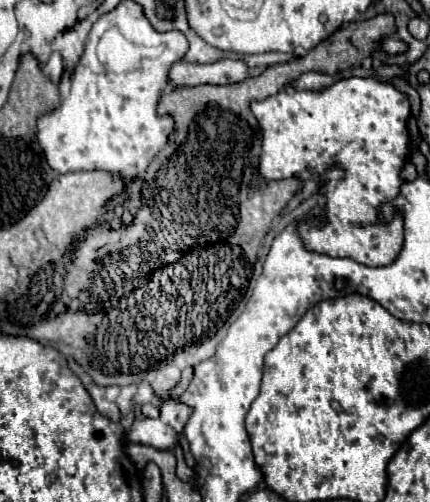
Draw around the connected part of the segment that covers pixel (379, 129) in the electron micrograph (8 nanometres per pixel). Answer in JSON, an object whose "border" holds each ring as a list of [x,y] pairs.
{"border":[[[347,78],[347,80],[339,80],[335,82],[333,86],[329,86],[327,90],[323,92],[279,92],[277,96],[269,96],[265,100],[259,100],[259,102],[251,102],[251,112],[255,114],[255,118],[259,120],[259,126],[263,130],[263,152],[261,152],[261,158],[259,158],[259,174],[261,178],[265,180],[281,180],[281,178],[291,178],[299,172],[305,172],[305,168],[319,176],[321,182],[325,184],[323,186],[323,192],[327,196],[327,204],[323,206],[325,208],[325,220],[321,222],[305,222],[305,224],[299,224],[299,232],[301,232],[301,238],[307,246],[307,250],[313,250],[313,252],[321,252],[321,254],[327,254],[327,256],[341,256],[341,258],[351,258],[359,264],[365,264],[365,266],[385,266],[385,264],[391,264],[399,250],[401,250],[401,244],[403,244],[403,220],[401,216],[397,216],[391,224],[381,224],[379,222],[379,204],[381,202],[387,202],[387,200],[393,200],[397,194],[399,194],[399,188],[403,184],[399,172],[405,164],[405,158],[403,156],[409,156],[409,132],[407,132],[407,118],[411,114],[411,106],[409,106],[409,100],[405,94],[397,92],[391,84],[383,84],[379,82],[377,78]]]}

